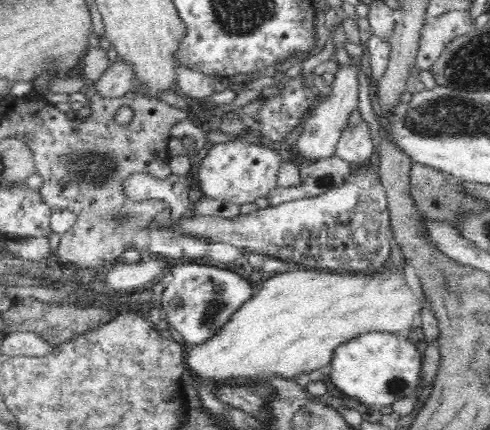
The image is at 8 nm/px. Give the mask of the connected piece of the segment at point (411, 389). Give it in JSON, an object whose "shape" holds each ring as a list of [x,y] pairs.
{"shape":[[[373,331],[338,345],[332,353],[330,367],[330,381],[346,399],[354,399],[368,409],[381,409],[415,392],[421,380],[422,357],[405,334]]]}

